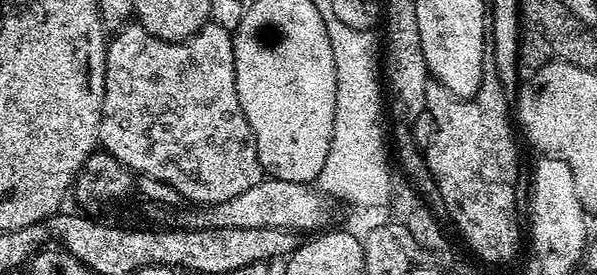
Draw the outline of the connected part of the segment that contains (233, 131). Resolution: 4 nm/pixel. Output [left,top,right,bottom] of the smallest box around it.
[98,21,264,205]

